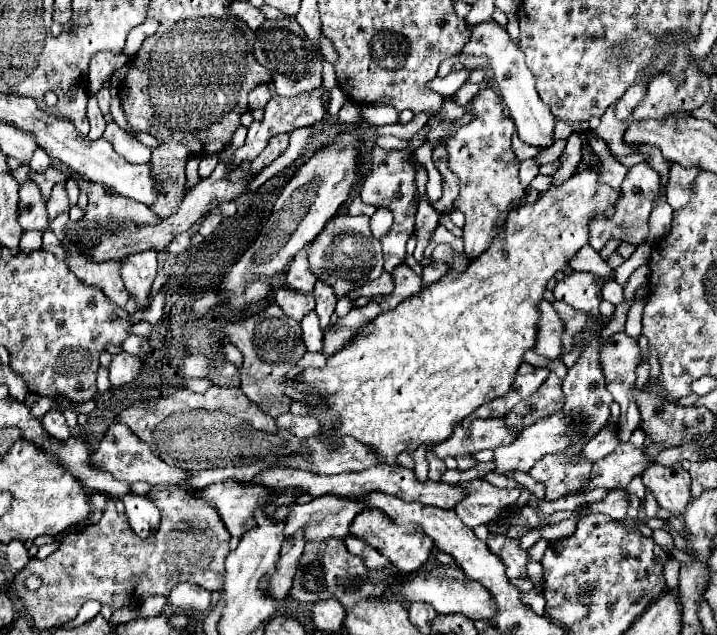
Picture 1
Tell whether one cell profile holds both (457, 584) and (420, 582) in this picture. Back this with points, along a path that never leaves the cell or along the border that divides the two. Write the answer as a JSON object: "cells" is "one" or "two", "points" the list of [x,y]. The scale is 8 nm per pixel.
{"cells":"one","points":[[442,590]]}

